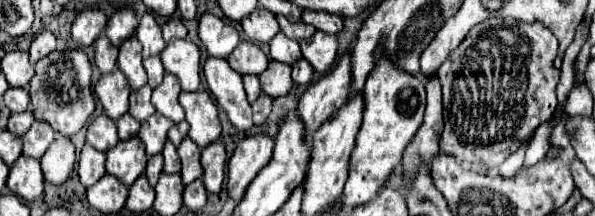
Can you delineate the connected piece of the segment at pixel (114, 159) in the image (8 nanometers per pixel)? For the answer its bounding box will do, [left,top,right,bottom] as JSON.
[105,137,147,185]

